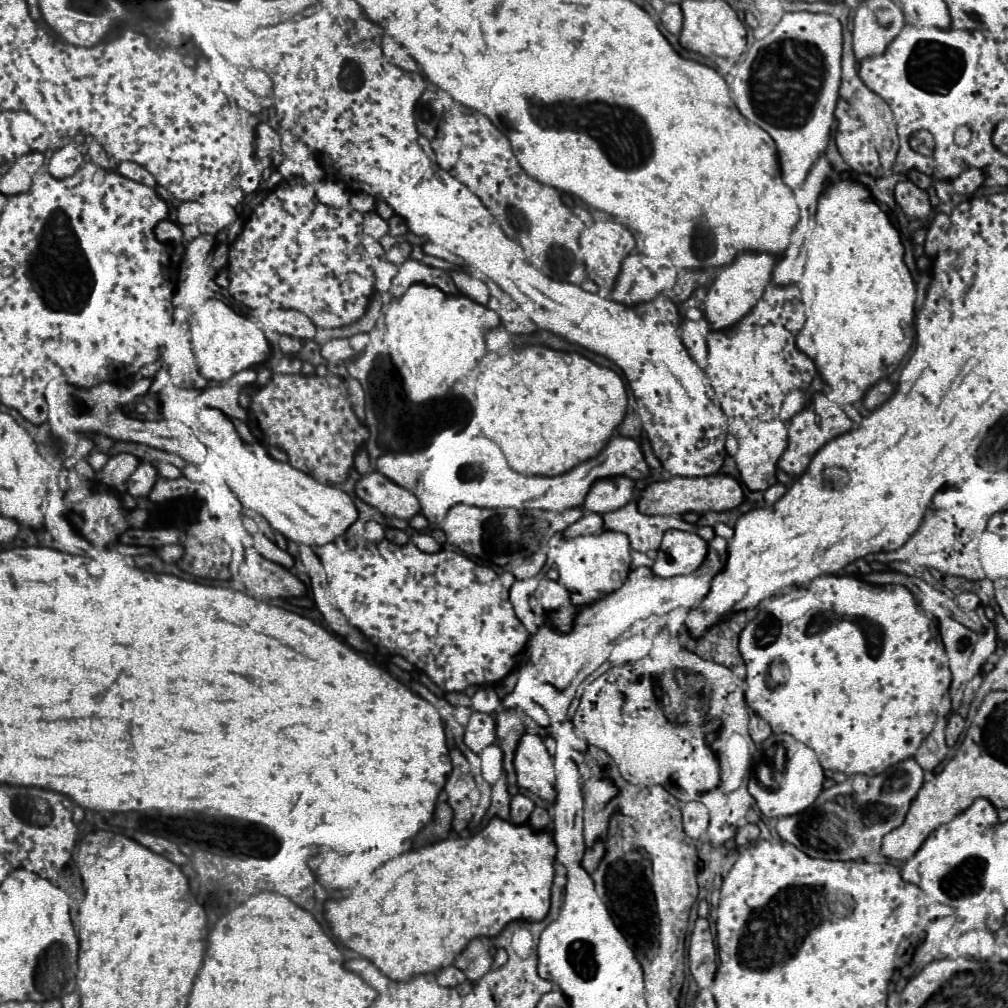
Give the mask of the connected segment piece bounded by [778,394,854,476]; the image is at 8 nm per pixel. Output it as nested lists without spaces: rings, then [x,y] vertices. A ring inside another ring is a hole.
[[[816,394],[804,406],[804,410],[792,418],[792,422],[788,426],[788,448],[782,454],[782,458],[778,460],[778,468],[790,476],[804,474],[808,468],[808,462],[812,460],[812,454],[816,454],[816,450],[820,450],[820,446],[824,446],[832,438],[852,430],[852,426],[854,426],[854,422],[848,418],[844,408],[840,408],[836,402],[828,400],[824,394]]]

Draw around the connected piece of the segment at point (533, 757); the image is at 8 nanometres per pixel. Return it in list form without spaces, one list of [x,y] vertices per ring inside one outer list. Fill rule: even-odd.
[[[524,734],[516,752],[518,784],[534,796],[554,804],[556,800],[556,772],[540,736]]]

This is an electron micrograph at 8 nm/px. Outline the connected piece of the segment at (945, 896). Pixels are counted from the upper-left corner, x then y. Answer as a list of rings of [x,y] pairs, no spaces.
[[[984,798],[976,800],[968,810],[958,814],[950,822],[938,826],[926,838],[920,850],[902,864],[900,868],[902,878],[922,888],[934,902],[956,906],[954,904],[956,900],[972,896],[982,890],[986,874],[986,858],[994,852],[992,838],[996,826],[998,826],[996,808]]]

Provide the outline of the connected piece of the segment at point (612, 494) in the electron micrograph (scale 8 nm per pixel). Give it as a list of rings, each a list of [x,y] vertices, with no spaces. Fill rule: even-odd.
[[[626,476],[598,478],[588,490],[582,502],[582,510],[596,512],[596,514],[616,510],[632,500],[632,488],[634,488],[634,482]]]

